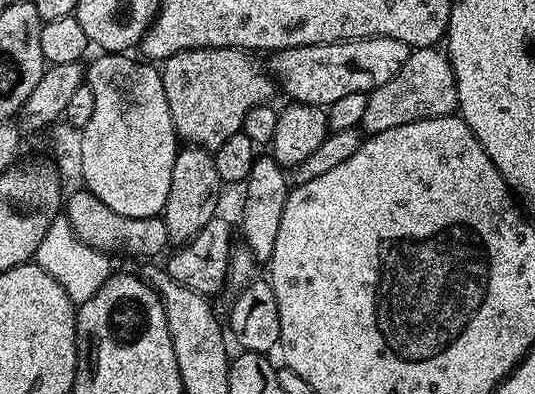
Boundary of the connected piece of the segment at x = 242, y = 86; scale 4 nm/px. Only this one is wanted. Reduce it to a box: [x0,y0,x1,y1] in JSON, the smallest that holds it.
[159,49,278,151]

